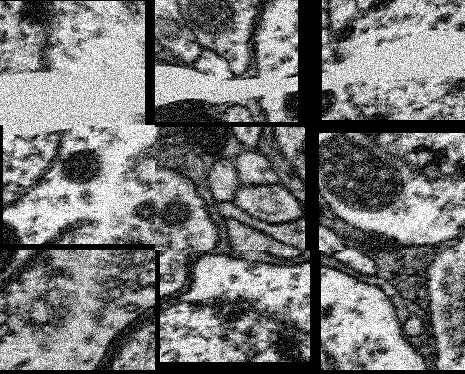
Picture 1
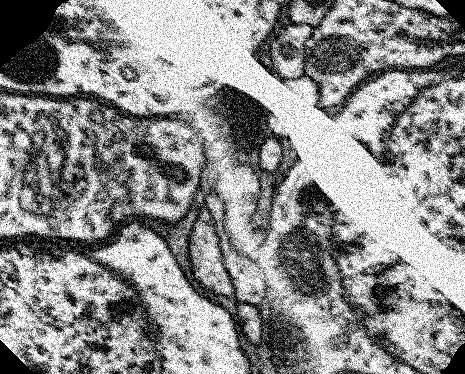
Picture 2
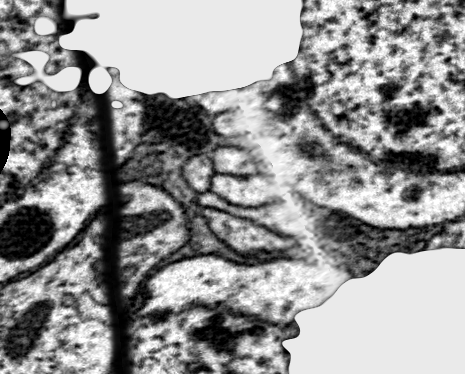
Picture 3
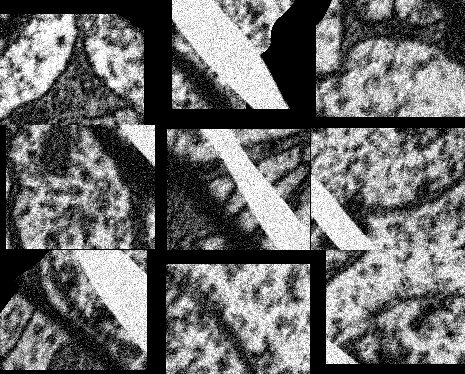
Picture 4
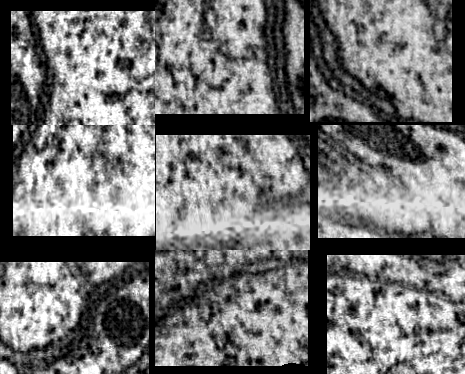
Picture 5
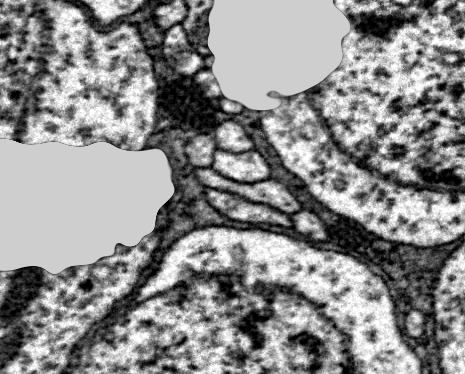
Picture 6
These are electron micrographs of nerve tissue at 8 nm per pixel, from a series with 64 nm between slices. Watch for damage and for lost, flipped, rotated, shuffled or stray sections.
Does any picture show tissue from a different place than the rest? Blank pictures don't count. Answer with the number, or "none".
5

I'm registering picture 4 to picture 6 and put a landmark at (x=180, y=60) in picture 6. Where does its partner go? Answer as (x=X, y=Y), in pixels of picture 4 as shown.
(x=428, y=12)

